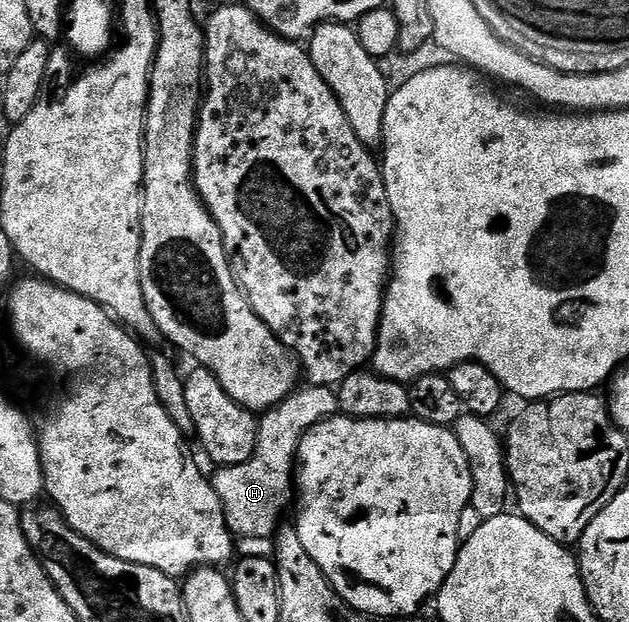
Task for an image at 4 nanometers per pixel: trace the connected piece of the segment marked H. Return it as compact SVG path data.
M302 386L290 393L288 398L281 400L276 407L261 413L258 420L258 437L254 453L246 462L240 462L236 466L227 468L219 467L212 483L216 494L222 503L222 509L226 515L226 524L235 537L247 536L250 540L262 540L273 537L283 523L282 511L292 504L292 481L296 476L296 457L298 455L298 443L302 441L302 435L312 426L316 426L322 420L338 412L337 393L328 386Z

